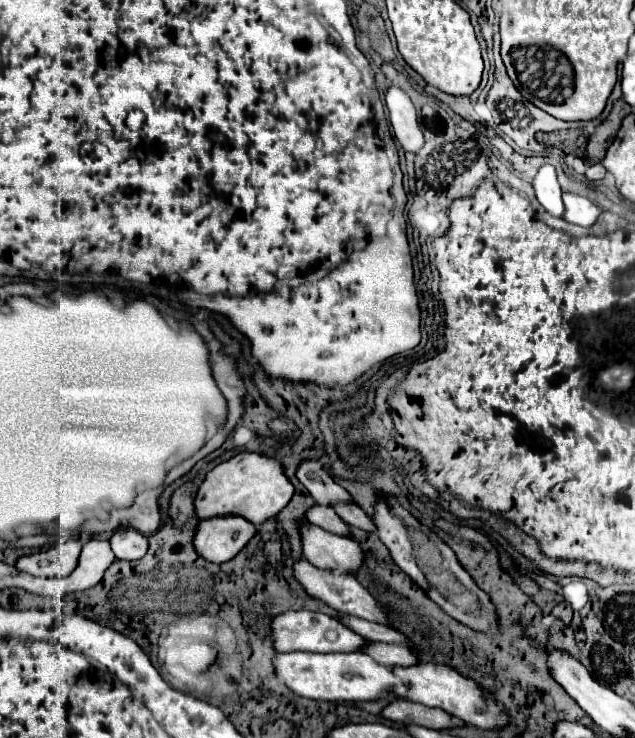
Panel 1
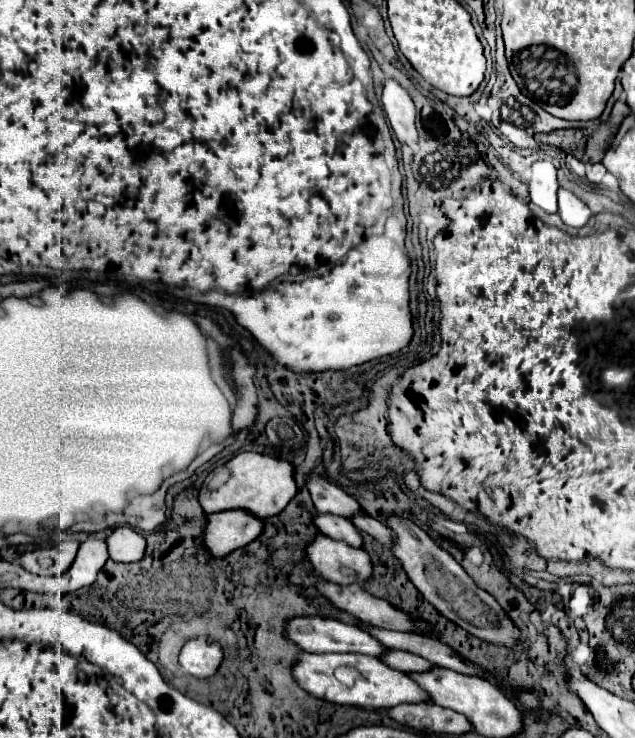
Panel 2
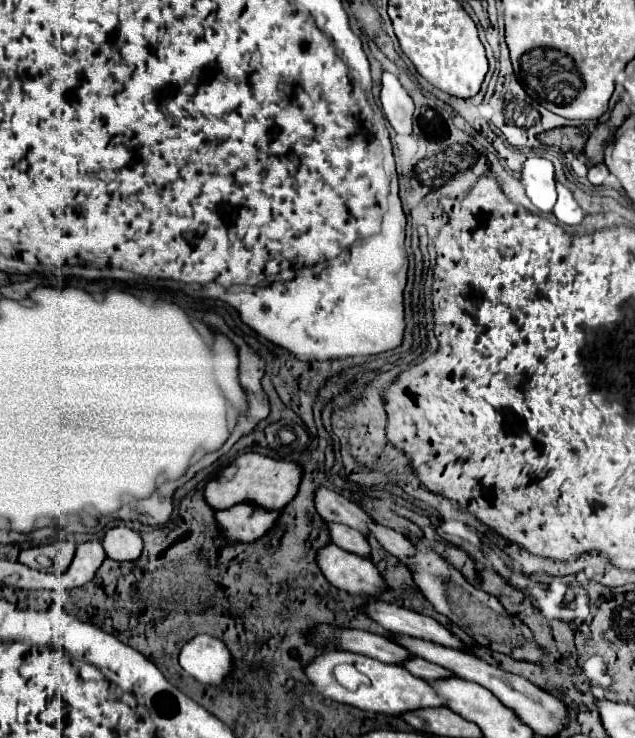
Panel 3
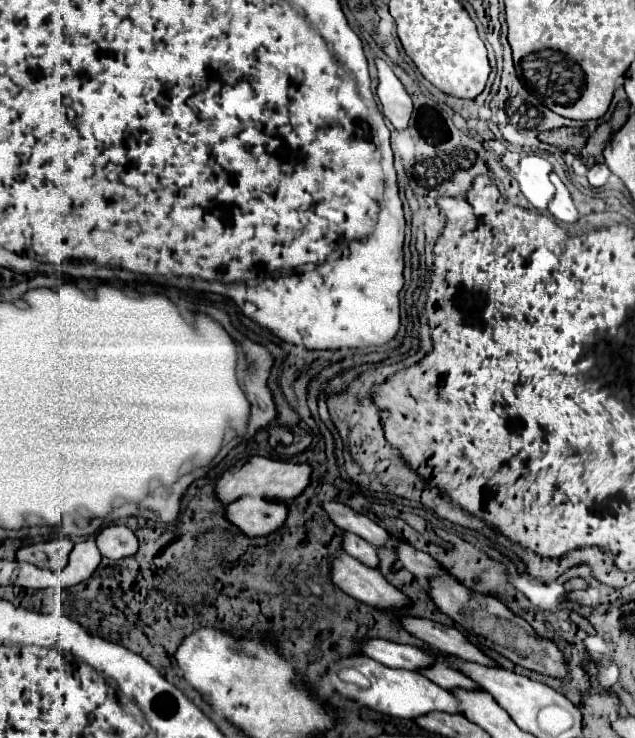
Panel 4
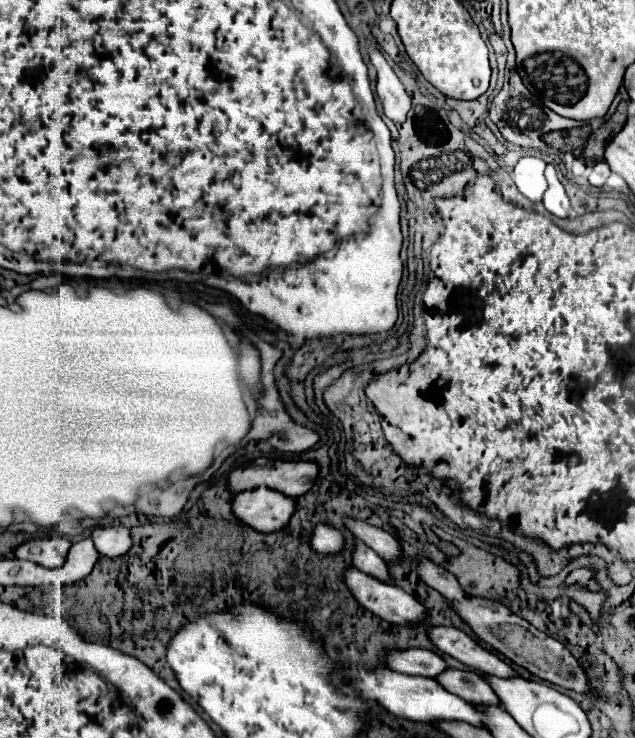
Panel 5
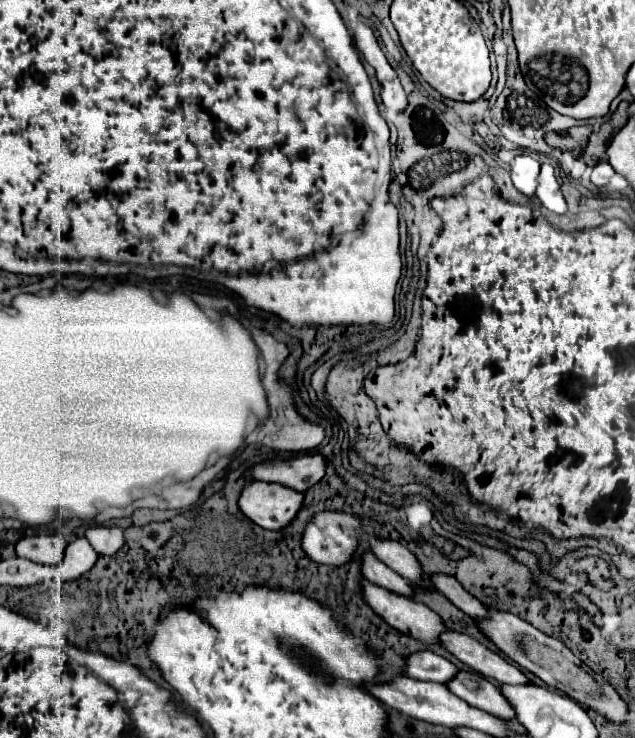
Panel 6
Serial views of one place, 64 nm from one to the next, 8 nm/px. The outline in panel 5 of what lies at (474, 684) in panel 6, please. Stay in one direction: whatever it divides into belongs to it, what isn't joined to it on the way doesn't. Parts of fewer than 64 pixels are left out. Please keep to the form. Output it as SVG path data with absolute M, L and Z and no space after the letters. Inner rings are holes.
M448 666L444 672L440 672L440 676L436 676L436 682L444 686L448 692L464 698L466 702L498 704L498 698L486 684L486 680L472 670L456 670Z

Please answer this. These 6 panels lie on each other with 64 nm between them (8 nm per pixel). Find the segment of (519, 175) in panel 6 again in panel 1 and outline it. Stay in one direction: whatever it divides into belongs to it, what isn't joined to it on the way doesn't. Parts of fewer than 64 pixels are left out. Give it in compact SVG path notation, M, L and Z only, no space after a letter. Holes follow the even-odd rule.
M550 164L542 166L536 176L534 176L534 192L536 192L536 198L538 202L552 214L552 216L558 216L562 218L564 216L564 202L562 202L562 190L560 190L560 184L556 180L556 172Z

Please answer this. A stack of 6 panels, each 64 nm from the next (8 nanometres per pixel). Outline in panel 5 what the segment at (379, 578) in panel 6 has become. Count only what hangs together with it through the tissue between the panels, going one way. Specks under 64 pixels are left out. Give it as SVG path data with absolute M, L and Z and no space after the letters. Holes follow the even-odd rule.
M356 540L354 550L352 550L352 562L362 572L368 572L370 576L380 578L384 582L392 582L388 576L388 570L386 570L386 562L376 552L372 552L372 548L368 548L364 542Z

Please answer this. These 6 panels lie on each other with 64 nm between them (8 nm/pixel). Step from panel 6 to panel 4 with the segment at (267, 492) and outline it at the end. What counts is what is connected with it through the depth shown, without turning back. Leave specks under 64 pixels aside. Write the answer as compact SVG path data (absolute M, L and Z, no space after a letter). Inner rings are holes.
M244 496L228 504L224 516L240 532L244 532L244 536L258 538L276 532L276 528L284 524L288 516L288 506L278 502L268 502L258 496Z

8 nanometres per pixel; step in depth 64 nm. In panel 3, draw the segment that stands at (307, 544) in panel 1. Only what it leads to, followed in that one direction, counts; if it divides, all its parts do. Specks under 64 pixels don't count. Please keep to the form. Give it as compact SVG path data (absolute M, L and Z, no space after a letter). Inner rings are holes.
M326 544L316 552L316 564L324 572L324 578L354 596L376 596L384 590L384 580L380 580L380 572L370 562L370 558L356 556L352 552L344 552L336 544Z

